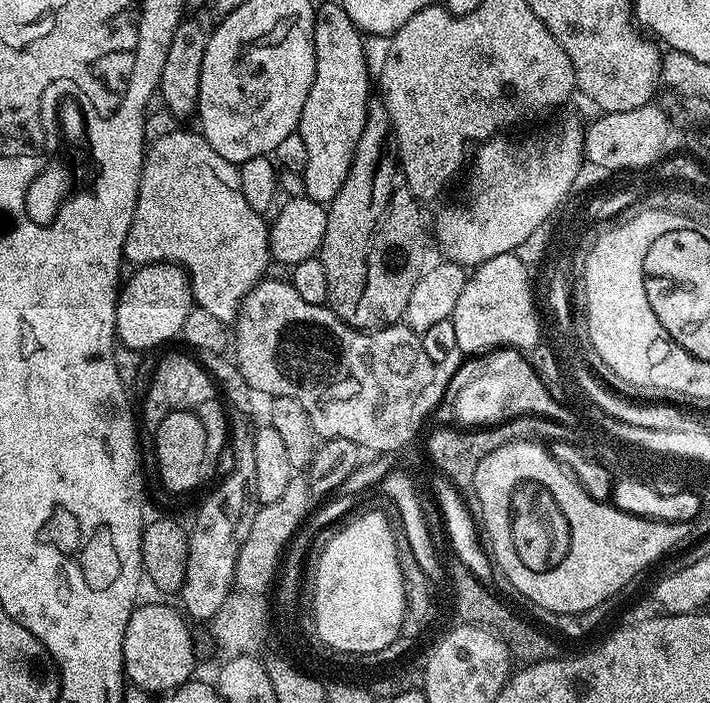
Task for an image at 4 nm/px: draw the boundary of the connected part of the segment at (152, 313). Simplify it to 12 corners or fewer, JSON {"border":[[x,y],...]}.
{"border":[[176,264],[123,281],[116,338],[141,354],[184,331],[192,282]]}

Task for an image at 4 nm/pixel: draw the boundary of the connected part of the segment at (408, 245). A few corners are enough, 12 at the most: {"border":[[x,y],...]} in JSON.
{"border":[[371,99],[318,253],[327,307],[404,320],[426,268],[419,207]]}

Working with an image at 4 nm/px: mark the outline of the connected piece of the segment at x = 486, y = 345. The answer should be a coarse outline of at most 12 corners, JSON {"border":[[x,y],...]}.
{"border":[[514,252],[477,264],[450,319],[464,354],[542,340]]}

